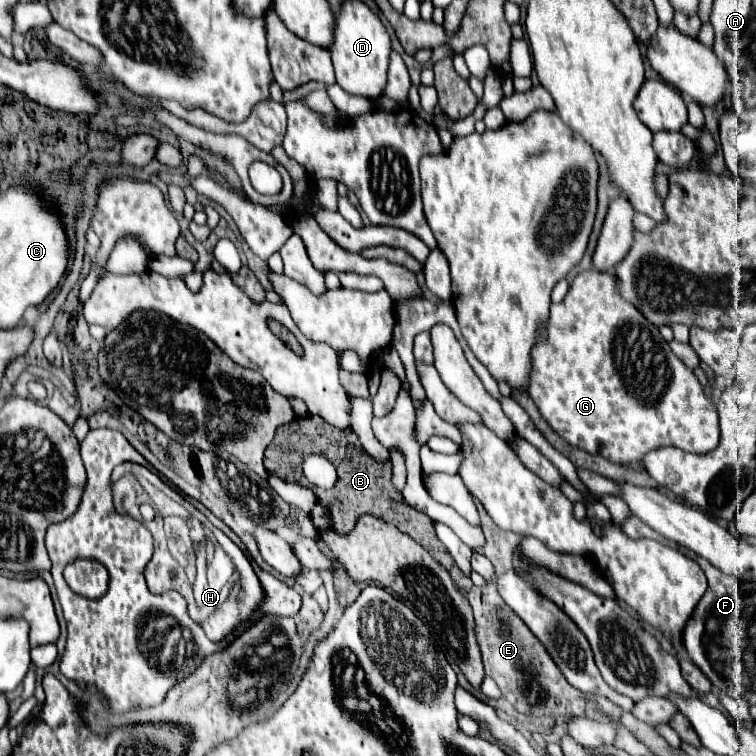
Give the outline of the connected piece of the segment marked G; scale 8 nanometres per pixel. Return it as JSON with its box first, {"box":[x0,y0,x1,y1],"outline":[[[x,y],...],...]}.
{"box":[529,270,719,464],"outline":[[[585,270],[581,274],[577,274],[577,278],[573,280],[567,296],[563,302],[559,304],[551,304],[549,310],[549,318],[547,322],[543,322],[543,328],[537,336],[537,342],[531,350],[531,374],[529,374],[529,396],[533,398],[533,402],[537,404],[539,412],[543,414],[543,418],[547,420],[547,424],[571,446],[575,448],[583,448],[589,454],[599,454],[615,464],[627,464],[633,460],[643,458],[647,452],[661,448],[661,446],[677,446],[681,450],[689,450],[689,452],[711,452],[717,444],[719,444],[719,424],[717,424],[717,408],[715,404],[705,396],[701,382],[697,380],[697,376],[693,374],[691,368],[687,368],[669,348],[669,342],[659,334],[657,326],[651,326],[651,322],[647,322],[647,318],[643,318],[643,314],[639,314],[639,310],[635,310],[635,306],[631,306],[627,300],[623,300],[623,296],[619,294],[619,278],[615,278],[615,274],[603,274],[599,270]]]}

